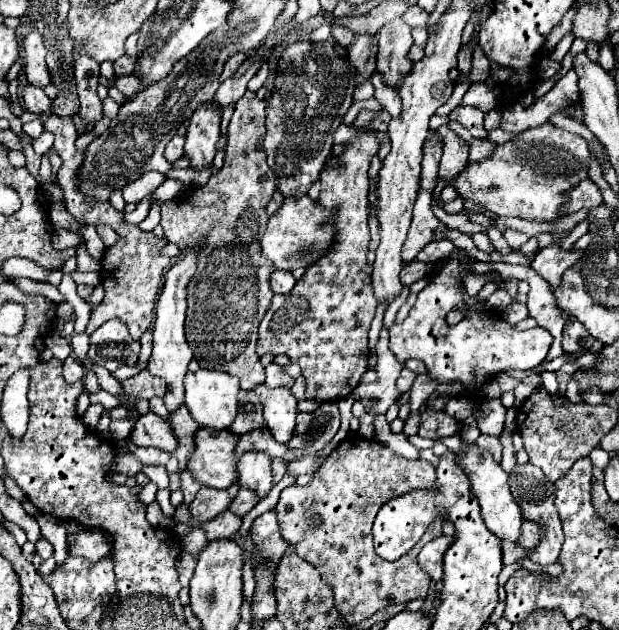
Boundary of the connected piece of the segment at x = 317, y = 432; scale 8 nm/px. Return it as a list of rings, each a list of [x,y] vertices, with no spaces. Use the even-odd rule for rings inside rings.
[[[323,403],[313,413],[299,413],[293,437],[287,447],[293,451],[299,449],[305,455],[313,455],[335,437],[339,425],[341,421],[337,403]]]

